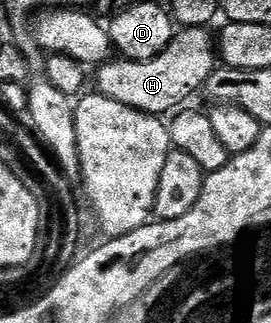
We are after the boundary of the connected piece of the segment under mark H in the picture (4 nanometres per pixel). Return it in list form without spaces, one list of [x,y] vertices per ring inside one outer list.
[[[182,28],[174,36],[173,42],[166,47],[155,59],[150,61],[127,61],[124,59],[110,59],[96,70],[96,92],[101,93],[107,99],[115,99],[115,103],[123,103],[132,109],[138,109],[144,113],[154,115],[172,114],[180,110],[186,104],[188,97],[195,93],[200,94],[205,88],[207,79],[219,65],[219,53],[215,48],[215,37],[209,34],[208,28],[186,29]]]

